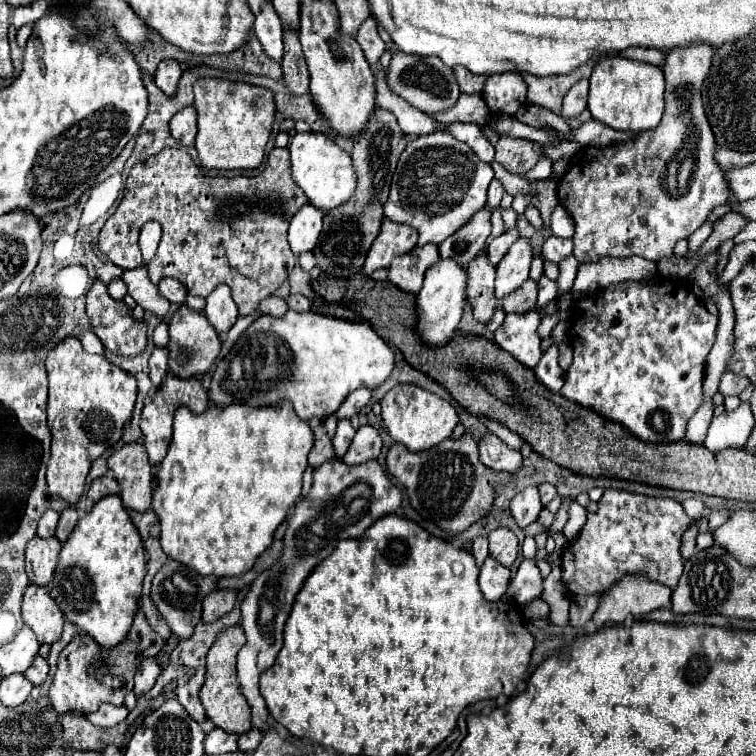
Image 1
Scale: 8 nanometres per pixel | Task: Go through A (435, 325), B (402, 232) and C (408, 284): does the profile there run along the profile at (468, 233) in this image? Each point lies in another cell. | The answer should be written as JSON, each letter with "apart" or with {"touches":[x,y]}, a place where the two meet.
{"A":{"touches":[455,260]},"B":"apart","C":{"touches":[438,252]}}

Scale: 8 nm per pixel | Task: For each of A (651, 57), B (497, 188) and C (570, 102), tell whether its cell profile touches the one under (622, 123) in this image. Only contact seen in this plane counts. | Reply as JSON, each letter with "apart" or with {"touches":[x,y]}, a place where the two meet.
{"A":{"touches":[640,61]},"B":"apart","C":{"touches":[587,93]}}

